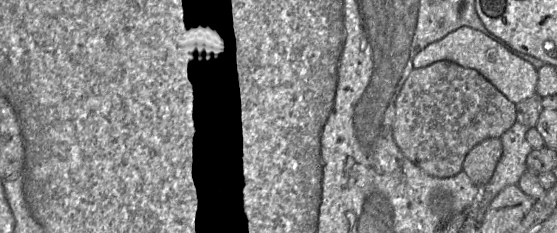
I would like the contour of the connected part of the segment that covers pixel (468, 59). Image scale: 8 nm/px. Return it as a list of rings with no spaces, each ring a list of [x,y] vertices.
[[[460,27],[426,46],[414,57],[413,67],[423,68],[438,61],[450,61],[478,71],[514,104],[536,93],[538,70],[510,48],[471,27]]]

